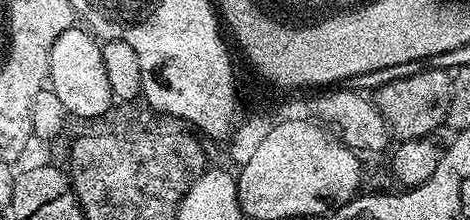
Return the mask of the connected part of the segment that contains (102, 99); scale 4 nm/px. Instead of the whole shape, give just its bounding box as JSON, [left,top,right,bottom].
[49,25,112,119]

